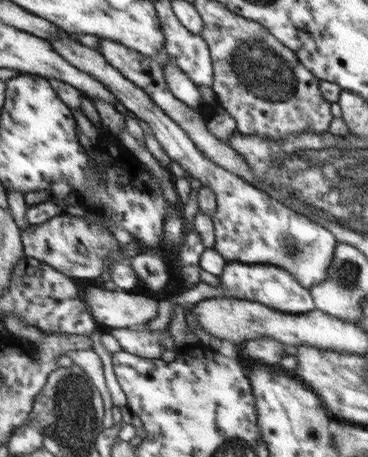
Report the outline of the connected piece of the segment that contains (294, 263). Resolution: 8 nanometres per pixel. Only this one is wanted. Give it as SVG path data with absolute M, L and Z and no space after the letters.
M65 30L59 37L50 41L67 61L106 84L119 96L121 105L144 122L170 158L180 163L196 182L213 187L218 202L218 209L214 214L216 248L225 256L227 262L279 265L289 269L311 290L315 285L327 281L335 253L339 248L339 240L331 230L211 160L195 142L192 142L187 132L184 132L183 126L179 126L143 88L112 66L99 48L83 46L73 34Z

